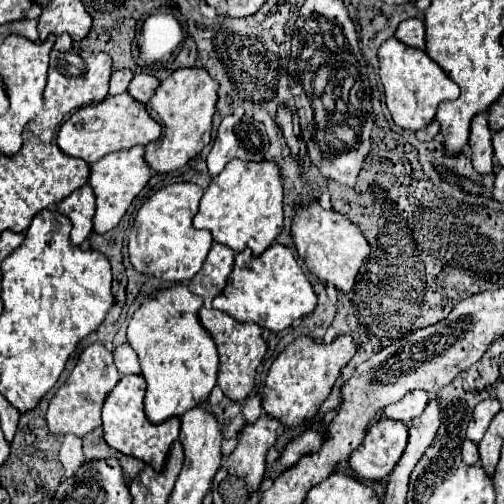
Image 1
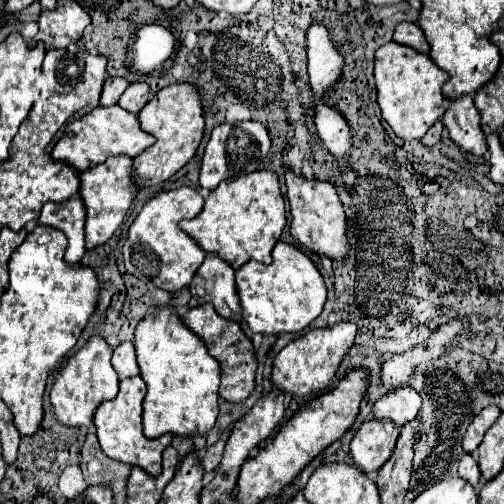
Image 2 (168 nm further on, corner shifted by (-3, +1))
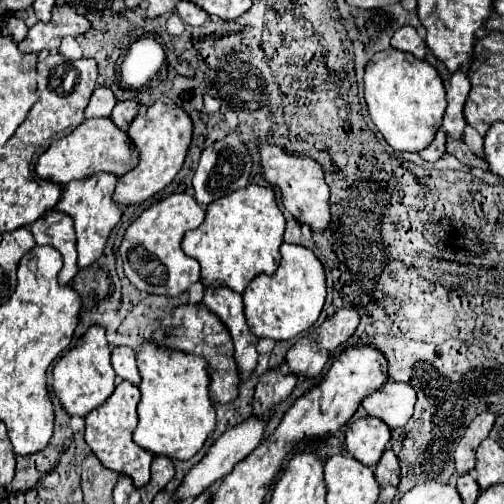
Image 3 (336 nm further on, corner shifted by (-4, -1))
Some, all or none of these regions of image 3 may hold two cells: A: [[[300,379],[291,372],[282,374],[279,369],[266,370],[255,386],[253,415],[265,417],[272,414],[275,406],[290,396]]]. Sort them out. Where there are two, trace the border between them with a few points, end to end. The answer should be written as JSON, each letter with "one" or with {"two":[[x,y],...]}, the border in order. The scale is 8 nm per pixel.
{"A":"one"}

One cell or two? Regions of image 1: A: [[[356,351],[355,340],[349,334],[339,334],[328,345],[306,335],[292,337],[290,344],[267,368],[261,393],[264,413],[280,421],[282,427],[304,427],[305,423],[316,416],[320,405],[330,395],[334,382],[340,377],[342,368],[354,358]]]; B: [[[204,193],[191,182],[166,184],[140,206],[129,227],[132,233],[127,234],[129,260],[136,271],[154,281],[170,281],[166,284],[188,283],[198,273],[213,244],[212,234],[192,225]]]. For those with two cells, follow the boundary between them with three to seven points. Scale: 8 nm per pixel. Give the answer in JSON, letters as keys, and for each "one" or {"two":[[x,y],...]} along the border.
{"A":"one","B":"one"}

